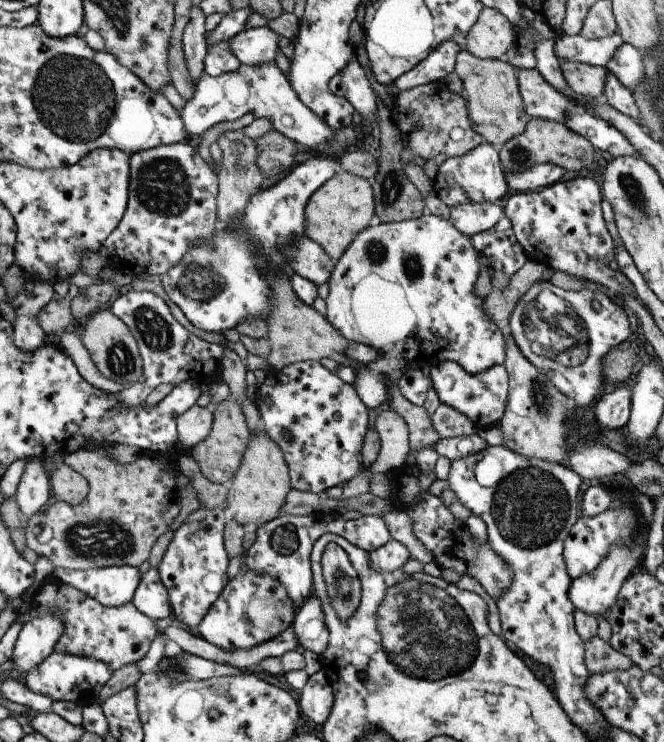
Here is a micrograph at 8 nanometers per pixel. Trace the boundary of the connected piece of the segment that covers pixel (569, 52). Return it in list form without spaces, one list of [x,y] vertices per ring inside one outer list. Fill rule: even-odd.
[[[618,32],[601,39],[587,39],[580,35],[562,34],[554,39],[554,52],[560,61],[598,65],[605,64],[624,43]]]

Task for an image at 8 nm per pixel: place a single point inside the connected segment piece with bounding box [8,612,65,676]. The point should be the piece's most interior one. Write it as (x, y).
(36, 641)

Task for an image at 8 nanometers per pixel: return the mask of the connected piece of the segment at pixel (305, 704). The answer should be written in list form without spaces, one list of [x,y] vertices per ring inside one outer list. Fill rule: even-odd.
[[[322,669],[312,673],[301,690],[299,699],[301,712],[315,724],[324,724],[334,707],[334,690],[326,678],[326,673]]]

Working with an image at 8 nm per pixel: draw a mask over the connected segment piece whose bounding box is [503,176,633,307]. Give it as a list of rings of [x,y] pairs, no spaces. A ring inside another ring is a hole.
[[[574,176],[570,181],[555,182],[537,191],[510,192],[503,202],[503,209],[529,259],[541,262],[550,270],[560,270],[601,284],[614,303],[625,307],[621,294],[633,292],[632,284],[614,258],[615,246],[606,228],[602,199],[596,181]]]

